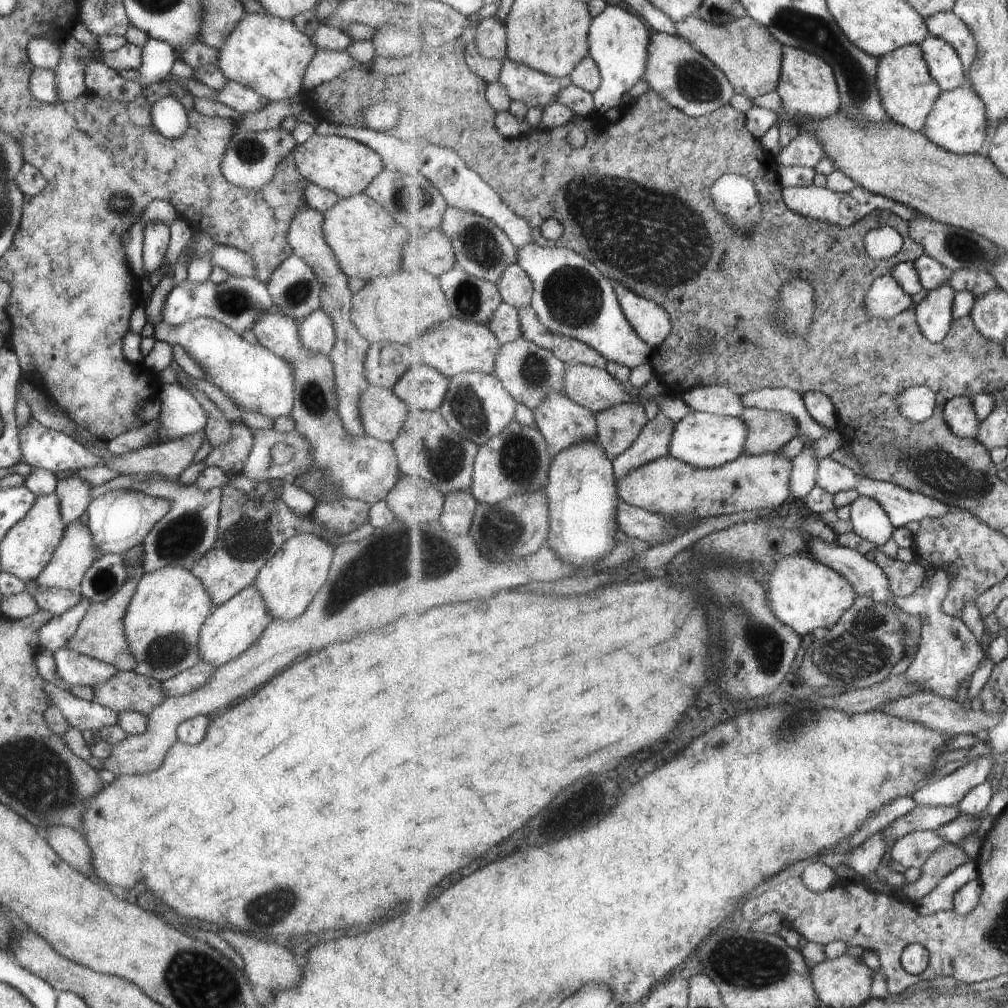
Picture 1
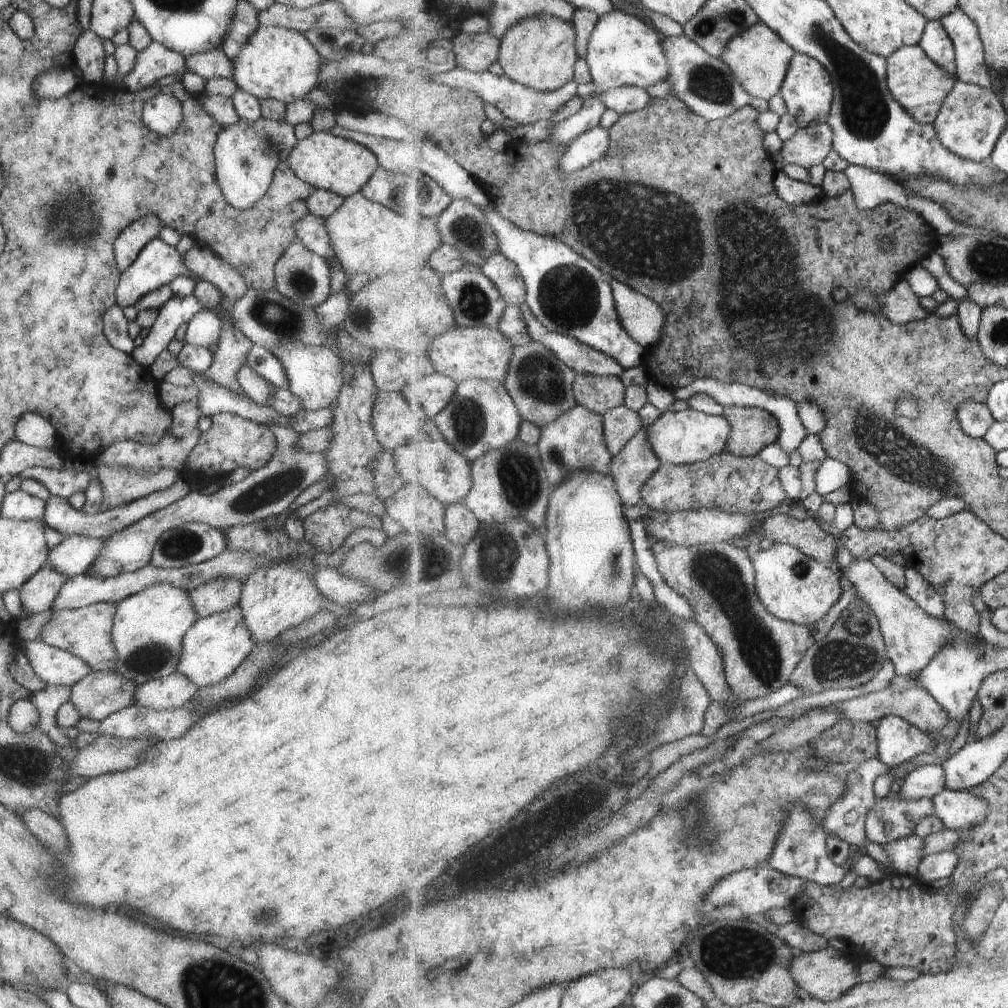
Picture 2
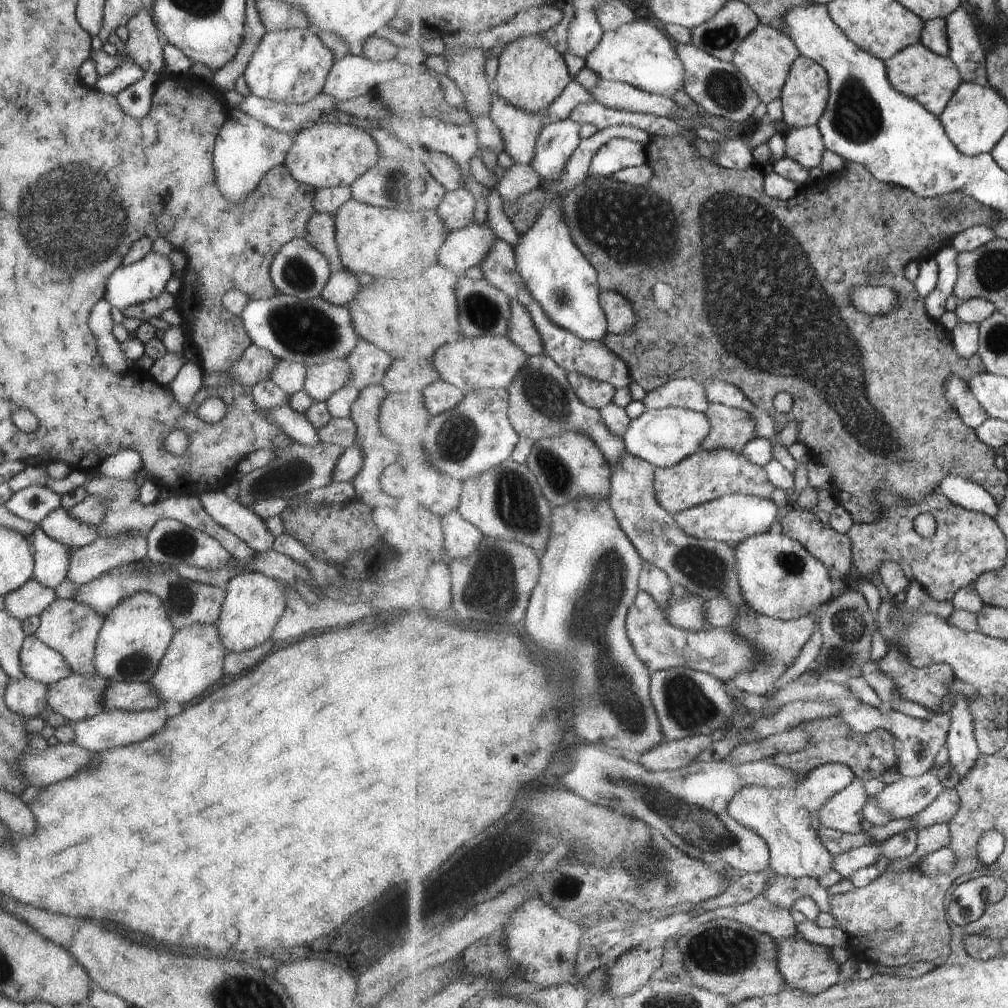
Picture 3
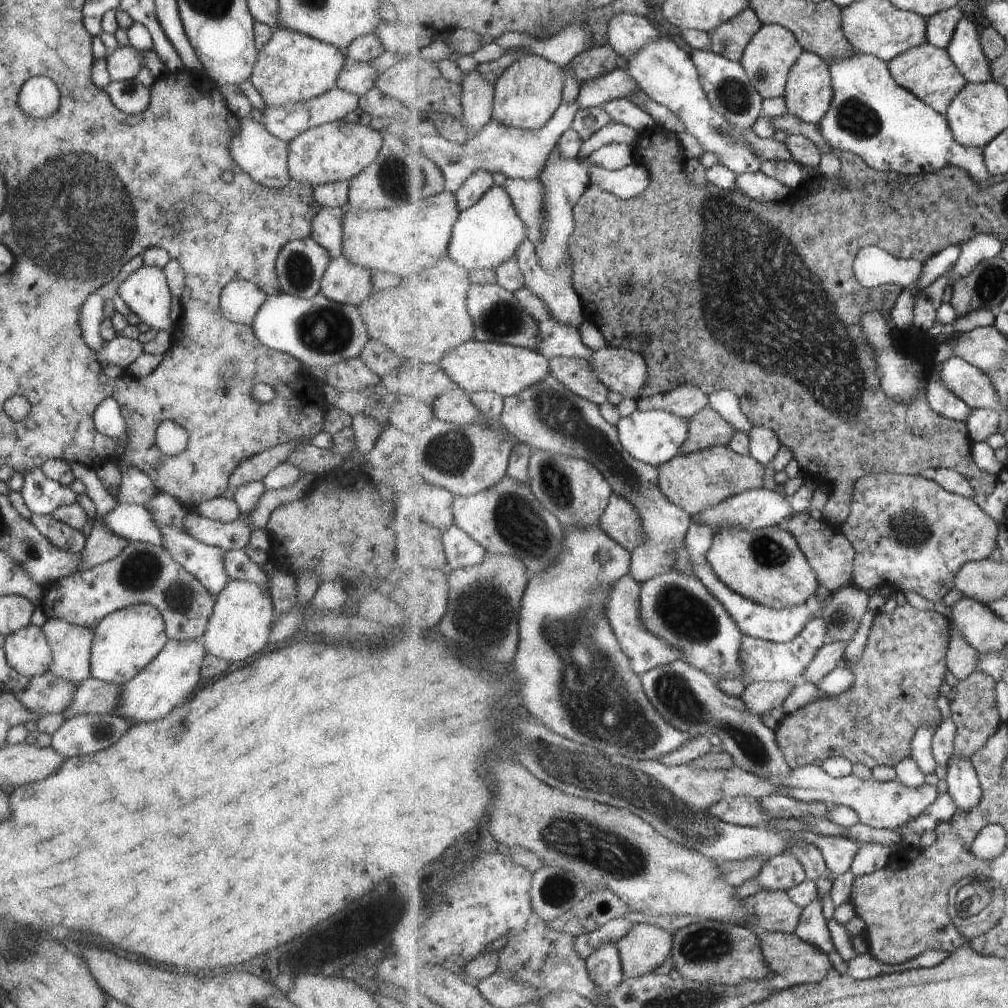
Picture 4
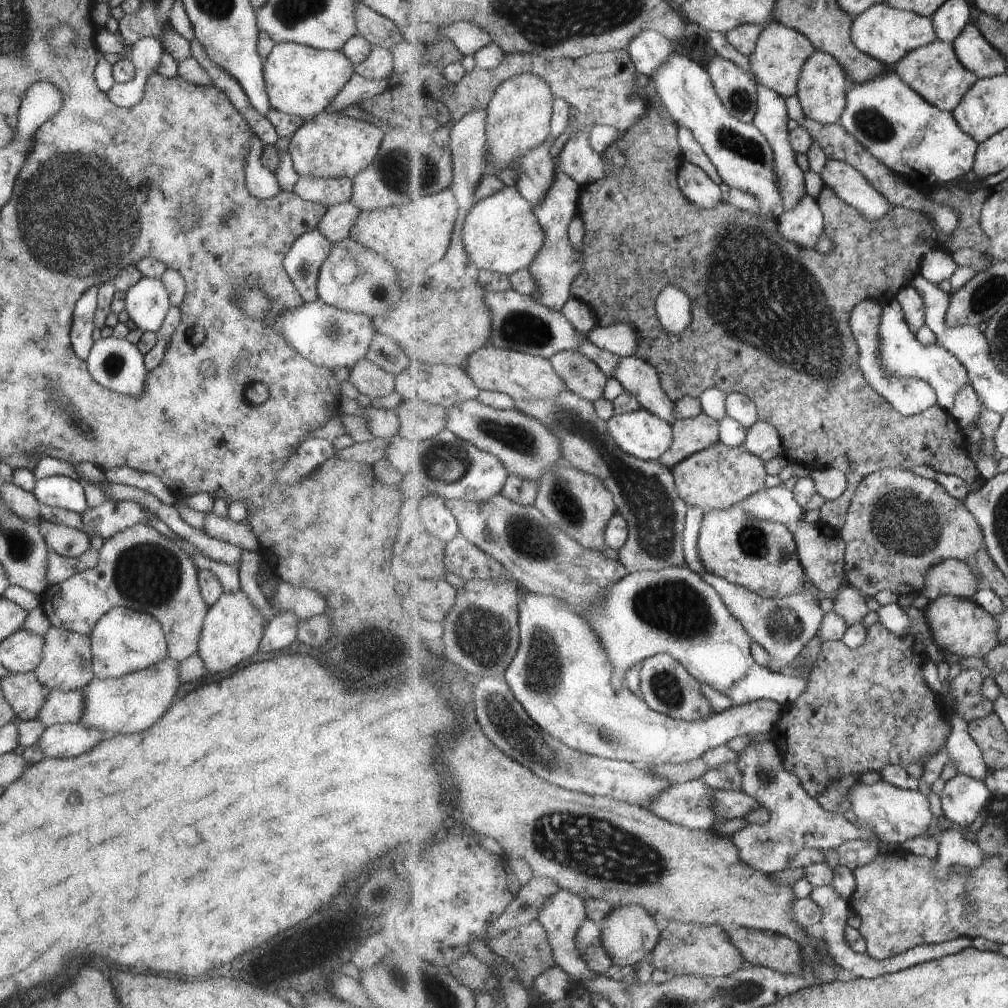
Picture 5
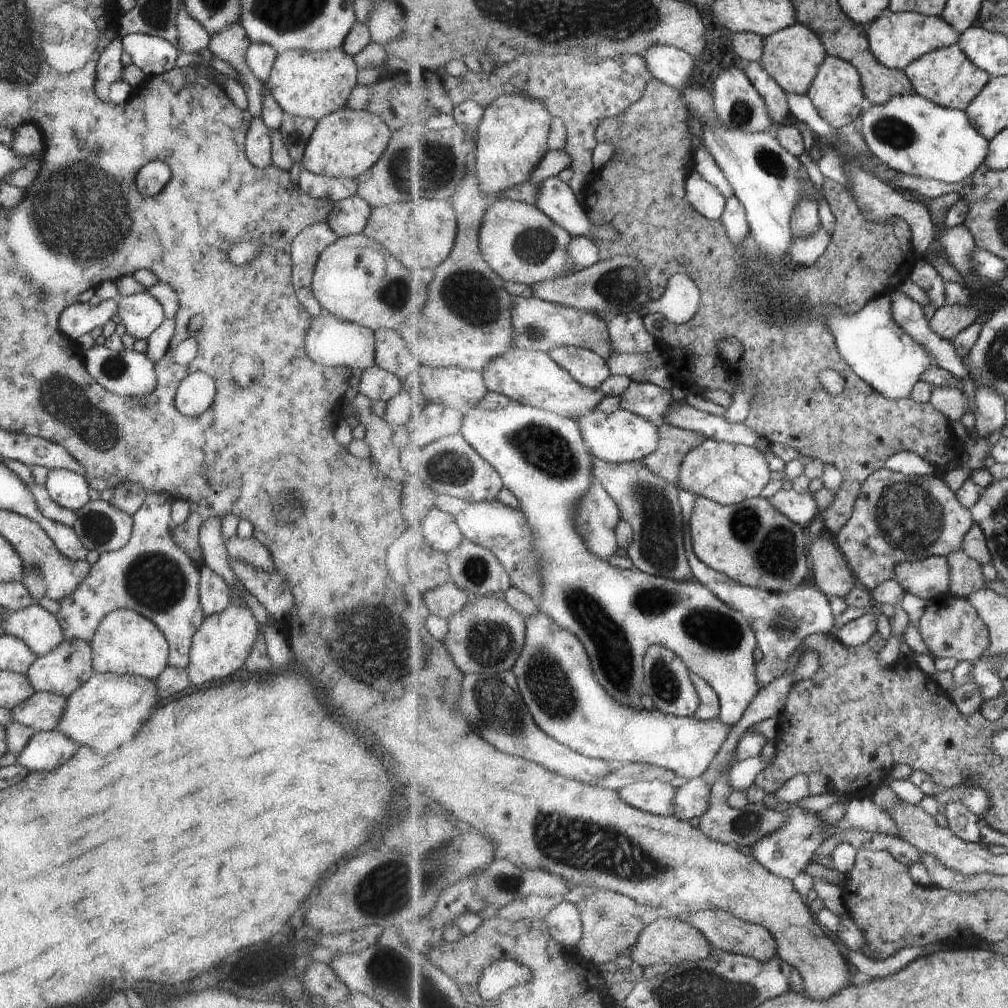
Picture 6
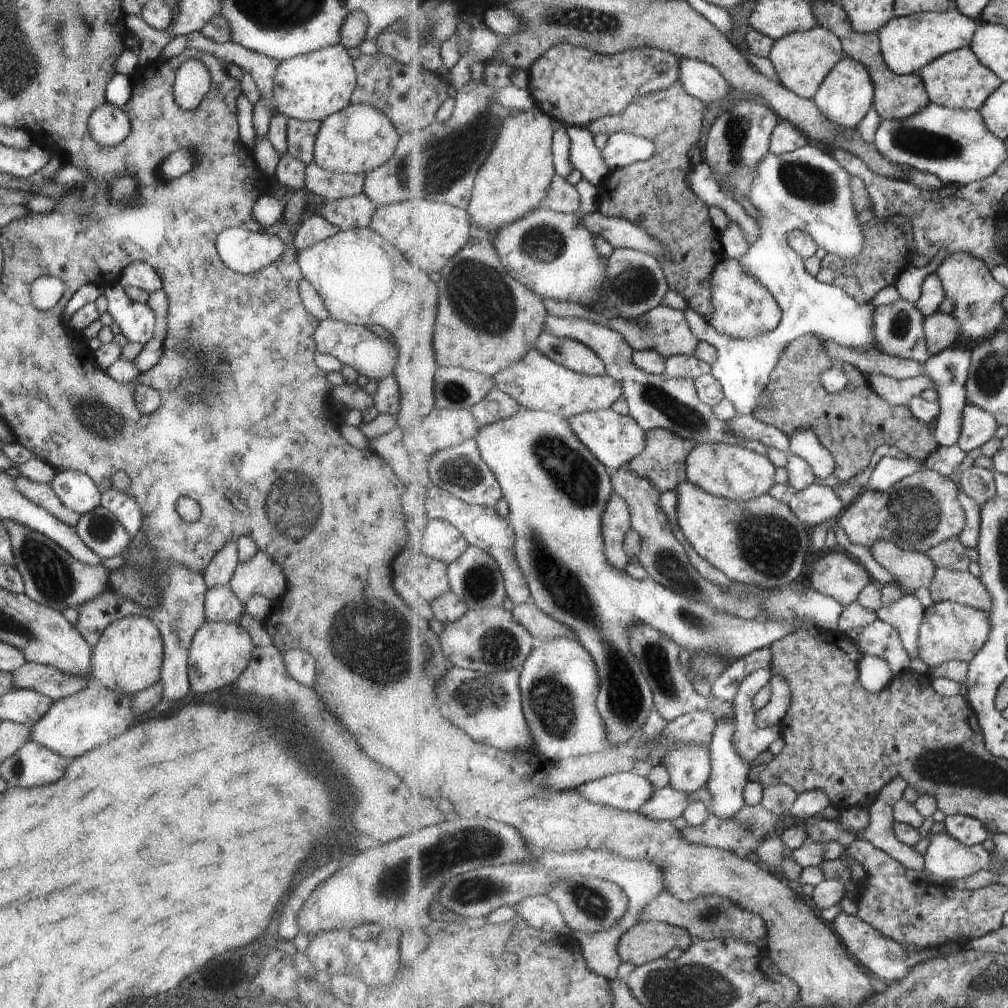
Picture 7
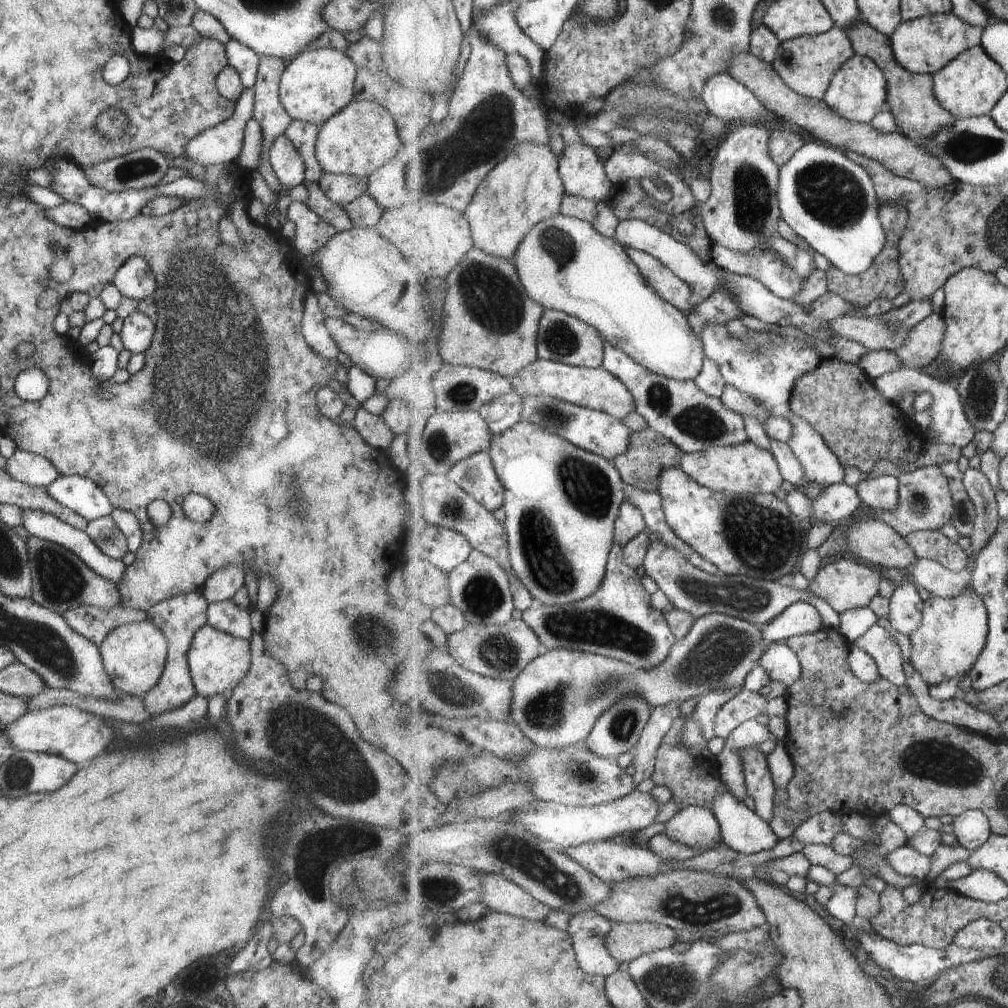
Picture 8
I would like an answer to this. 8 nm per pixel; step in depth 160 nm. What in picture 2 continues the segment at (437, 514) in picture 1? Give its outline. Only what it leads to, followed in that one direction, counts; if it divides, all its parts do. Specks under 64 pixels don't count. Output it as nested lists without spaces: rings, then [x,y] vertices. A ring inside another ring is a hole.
[[[405,486],[397,489],[391,496],[383,500],[386,513],[391,520],[397,521],[403,530],[411,533],[423,533],[433,536],[444,533],[446,529],[446,507],[443,503],[435,500],[435,497],[427,494],[423,486]]]

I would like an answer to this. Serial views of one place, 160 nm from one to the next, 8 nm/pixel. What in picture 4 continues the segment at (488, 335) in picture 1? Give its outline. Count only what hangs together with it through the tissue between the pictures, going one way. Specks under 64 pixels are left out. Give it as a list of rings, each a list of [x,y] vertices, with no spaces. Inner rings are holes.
[[[475,338],[458,346],[453,354],[444,356],[441,367],[469,396],[479,391],[493,391],[504,397],[512,397],[543,381],[552,372],[550,360],[535,349],[477,341]]]

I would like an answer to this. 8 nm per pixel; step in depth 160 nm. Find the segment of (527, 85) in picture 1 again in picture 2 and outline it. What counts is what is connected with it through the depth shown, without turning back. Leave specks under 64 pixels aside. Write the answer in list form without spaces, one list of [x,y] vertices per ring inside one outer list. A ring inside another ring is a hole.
[[[457,67],[447,73],[436,73],[432,76],[438,83],[449,85],[450,87],[457,87],[458,89],[467,88],[476,92],[484,98],[486,103],[491,103],[500,111],[503,111],[507,119],[513,119],[519,125],[532,125],[539,121],[556,120],[556,115],[559,110],[568,104],[572,98],[578,94],[577,81],[571,81],[568,85],[563,86],[559,90],[553,92],[539,92],[534,88],[525,86],[524,84],[514,81],[505,74],[493,74],[489,71],[481,71],[476,73],[467,69]]]

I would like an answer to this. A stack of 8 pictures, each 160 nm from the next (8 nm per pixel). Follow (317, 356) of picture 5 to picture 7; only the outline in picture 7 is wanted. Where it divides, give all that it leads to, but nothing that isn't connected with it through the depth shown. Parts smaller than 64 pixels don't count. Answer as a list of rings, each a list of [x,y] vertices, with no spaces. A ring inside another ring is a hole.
[[[327,316],[319,320],[312,337],[315,351],[330,354],[341,364],[351,366],[367,379],[376,381],[392,374],[398,350],[395,342],[387,335],[374,335],[366,326],[344,323]]]

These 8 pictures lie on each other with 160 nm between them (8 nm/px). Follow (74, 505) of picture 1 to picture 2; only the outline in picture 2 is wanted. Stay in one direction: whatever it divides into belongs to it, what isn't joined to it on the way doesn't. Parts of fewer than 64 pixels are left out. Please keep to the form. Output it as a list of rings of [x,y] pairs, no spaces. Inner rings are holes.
[[[179,475],[176,478],[176,481],[167,488],[150,492],[148,495],[139,497],[138,499],[127,502],[126,504],[117,505],[111,509],[107,508],[101,513],[92,516],[85,516],[78,510],[73,509],[71,505],[67,503],[67,499],[50,494],[44,500],[46,505],[42,522],[49,526],[49,528],[61,532],[65,537],[72,534],[89,535],[90,537],[95,538],[108,537],[115,531],[120,531],[123,527],[128,527],[140,518],[143,518],[145,515],[151,514],[152,512],[162,509],[163,507],[170,505],[172,502],[183,498],[188,492],[188,484]]]

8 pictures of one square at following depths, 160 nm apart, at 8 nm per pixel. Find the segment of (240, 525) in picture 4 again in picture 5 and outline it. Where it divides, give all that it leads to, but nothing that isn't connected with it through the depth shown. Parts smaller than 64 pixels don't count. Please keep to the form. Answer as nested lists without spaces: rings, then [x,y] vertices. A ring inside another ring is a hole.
[[[106,500],[96,507],[87,507],[80,516],[80,528],[88,538],[97,534],[106,541],[110,536],[131,525],[147,524],[146,514],[139,503],[130,500]]]

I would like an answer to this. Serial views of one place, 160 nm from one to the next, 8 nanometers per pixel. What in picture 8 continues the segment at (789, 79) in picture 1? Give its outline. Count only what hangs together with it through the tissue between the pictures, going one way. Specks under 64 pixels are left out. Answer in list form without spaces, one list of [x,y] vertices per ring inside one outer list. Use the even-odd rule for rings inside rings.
[[[856,54],[837,72],[824,100],[841,116],[853,122],[870,123],[887,108],[888,98],[889,82],[885,72],[868,55]]]

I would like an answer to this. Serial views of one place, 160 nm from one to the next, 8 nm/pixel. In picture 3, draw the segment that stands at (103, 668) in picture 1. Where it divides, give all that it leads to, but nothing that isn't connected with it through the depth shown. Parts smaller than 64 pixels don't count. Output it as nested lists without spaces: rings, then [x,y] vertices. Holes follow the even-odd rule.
[[[34,634],[24,635],[18,657],[24,676],[46,685],[56,683],[72,672],[61,654],[43,644]]]

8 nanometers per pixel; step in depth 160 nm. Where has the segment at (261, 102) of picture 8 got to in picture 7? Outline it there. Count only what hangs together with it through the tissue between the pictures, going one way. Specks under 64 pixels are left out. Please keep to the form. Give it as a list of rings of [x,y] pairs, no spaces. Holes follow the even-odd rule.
[[[200,31],[186,34],[187,48],[203,51],[225,63],[236,64],[243,73],[249,74],[253,79],[258,93],[269,102],[270,113],[277,113],[272,104],[273,77],[278,67],[278,60],[265,56],[264,54],[246,49],[231,41],[226,43],[214,43],[207,40]]]

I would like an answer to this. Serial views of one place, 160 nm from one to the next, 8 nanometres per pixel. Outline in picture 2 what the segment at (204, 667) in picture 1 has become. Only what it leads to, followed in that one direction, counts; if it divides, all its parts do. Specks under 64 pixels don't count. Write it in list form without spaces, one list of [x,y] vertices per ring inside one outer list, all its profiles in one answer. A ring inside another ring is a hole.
[[[173,671],[167,676],[137,685],[133,704],[156,711],[176,708],[191,700],[196,689],[186,676]]]

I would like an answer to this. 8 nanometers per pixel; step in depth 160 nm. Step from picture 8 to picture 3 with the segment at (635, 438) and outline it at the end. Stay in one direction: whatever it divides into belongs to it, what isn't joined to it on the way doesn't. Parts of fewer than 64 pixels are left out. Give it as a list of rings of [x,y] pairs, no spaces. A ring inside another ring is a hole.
[[[710,403],[710,409],[705,414],[712,422],[712,431],[703,442],[703,449],[708,451],[731,449],[742,453],[749,442],[759,437],[756,420],[746,410],[728,407],[721,403]]]

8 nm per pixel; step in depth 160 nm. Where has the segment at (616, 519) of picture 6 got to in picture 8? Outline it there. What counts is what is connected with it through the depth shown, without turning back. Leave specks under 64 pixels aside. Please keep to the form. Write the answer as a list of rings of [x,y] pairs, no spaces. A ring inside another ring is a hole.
[[[625,500],[620,508],[620,516],[615,520],[615,530],[613,530],[613,546],[609,550],[607,566],[605,566],[605,578],[601,588],[588,599],[571,603],[562,607],[554,607],[537,603],[536,606],[528,608],[522,613],[523,620],[529,623],[529,626],[537,633],[542,640],[544,649],[566,648],[567,650],[576,650],[581,652],[595,653],[607,658],[617,659],[624,663],[645,668],[648,672],[663,664],[673,646],[679,641],[673,634],[669,626],[666,615],[653,606],[652,595],[644,587],[642,578],[635,572],[635,569],[626,567],[623,559],[623,547],[645,532],[648,524],[645,522],[644,514],[631,501]],[[743,689],[719,710],[715,718],[715,734],[727,740],[738,726],[757,718],[759,714],[786,718],[787,711],[788,704],[785,695],[767,699],[760,692]],[[669,702],[667,706],[657,706],[652,710],[652,718],[645,726],[634,754],[634,781],[636,786],[652,778],[656,770],[657,753],[664,738],[677,718],[681,717],[681,702]]]

